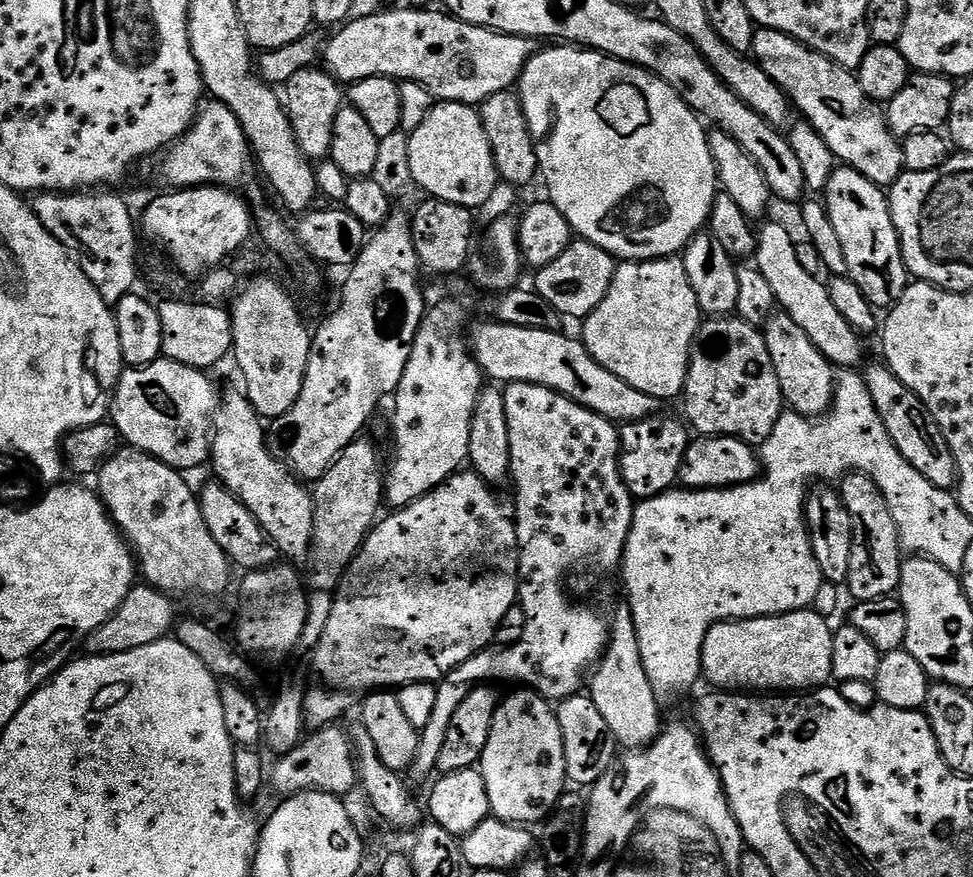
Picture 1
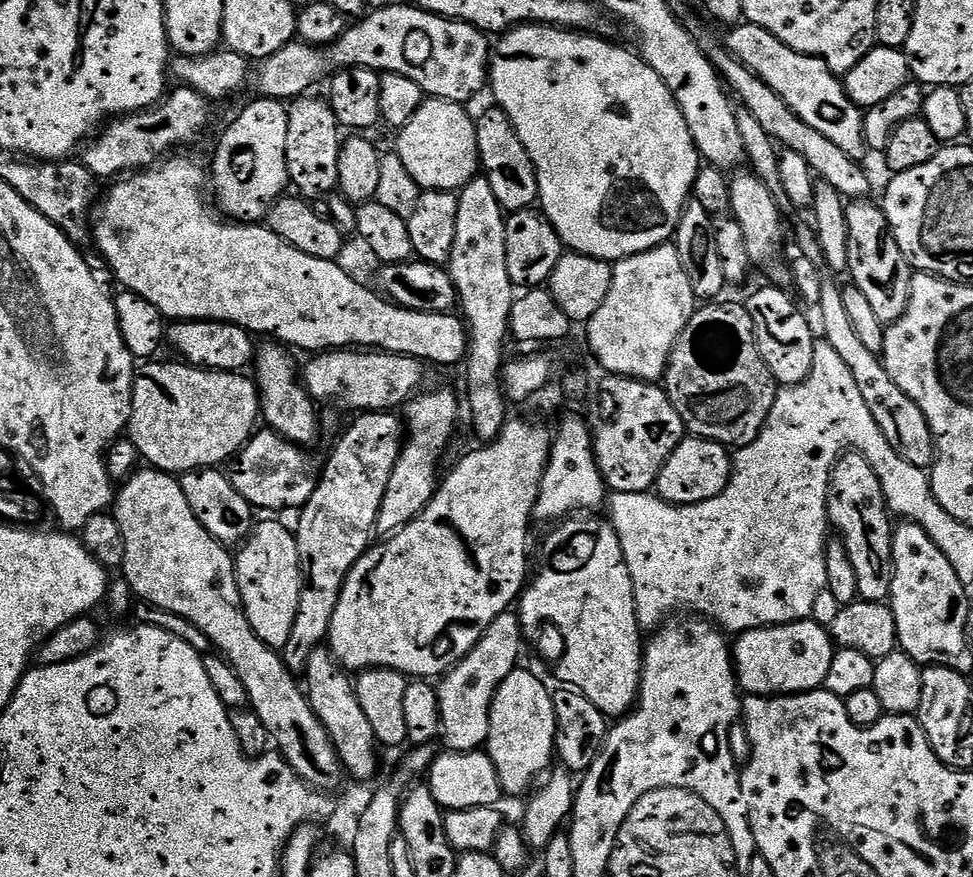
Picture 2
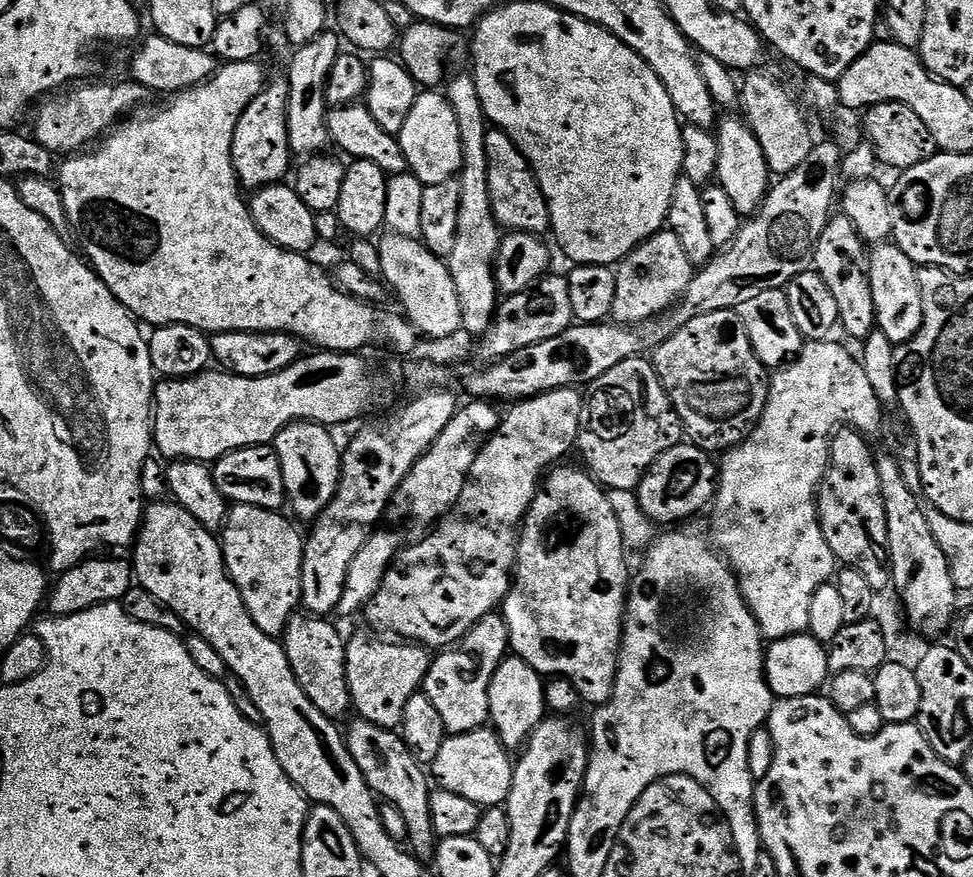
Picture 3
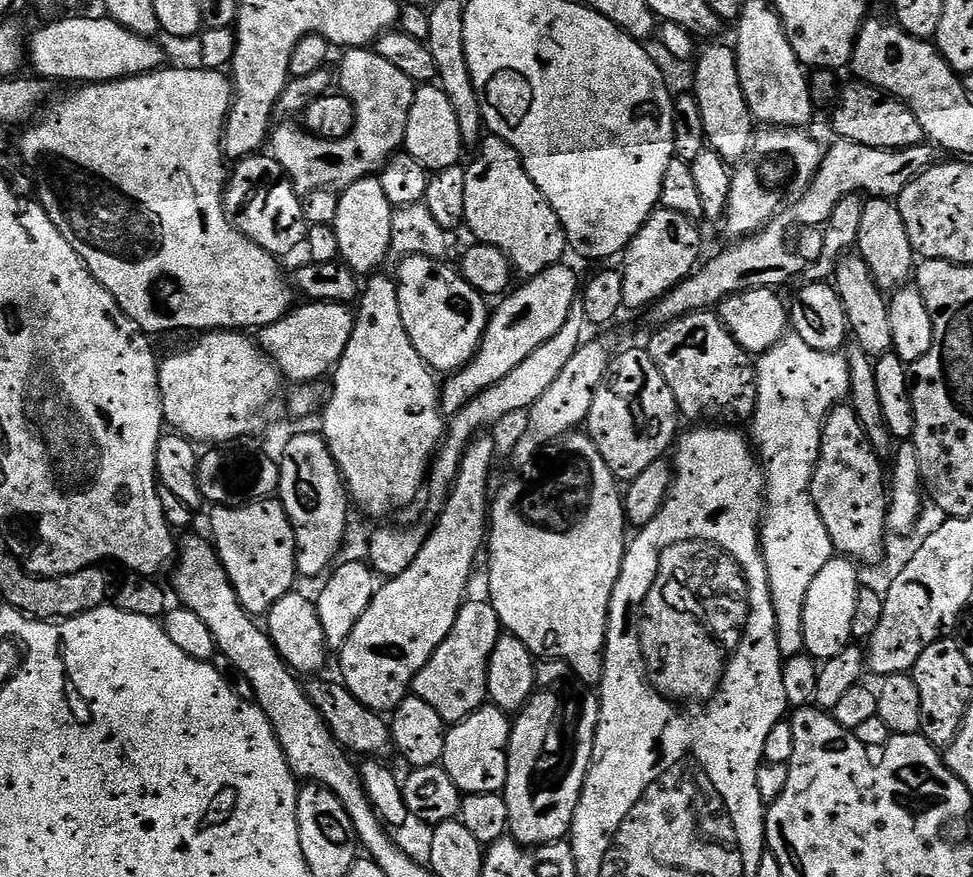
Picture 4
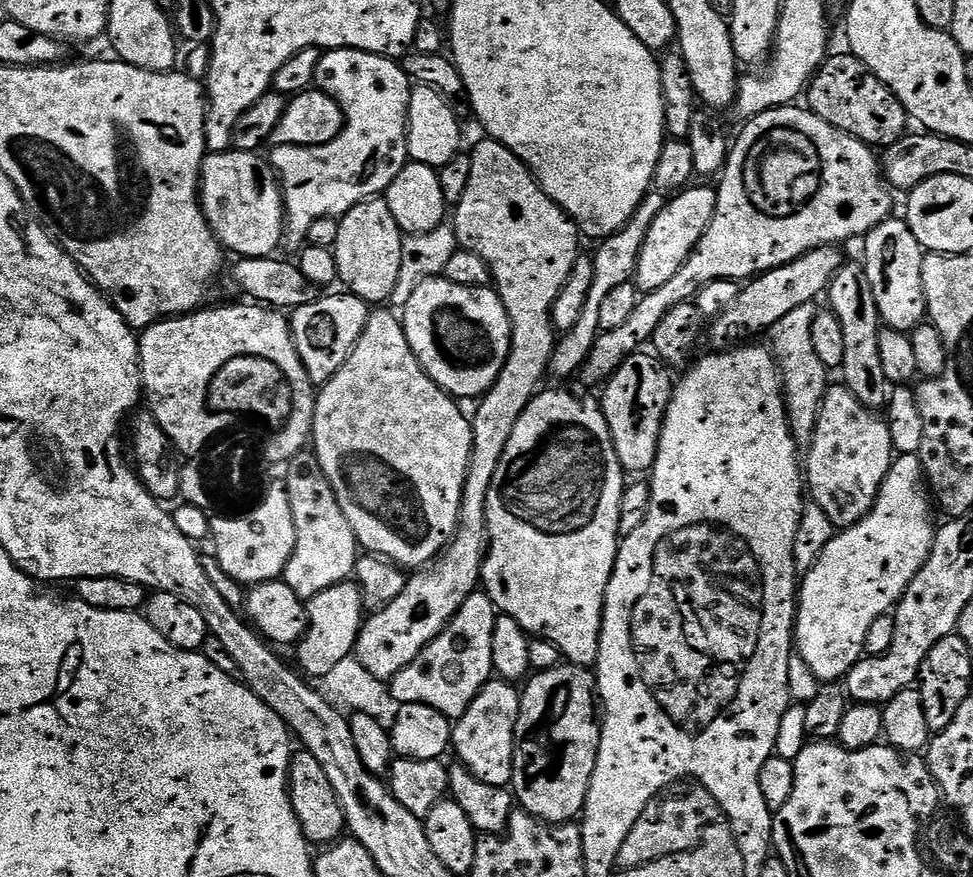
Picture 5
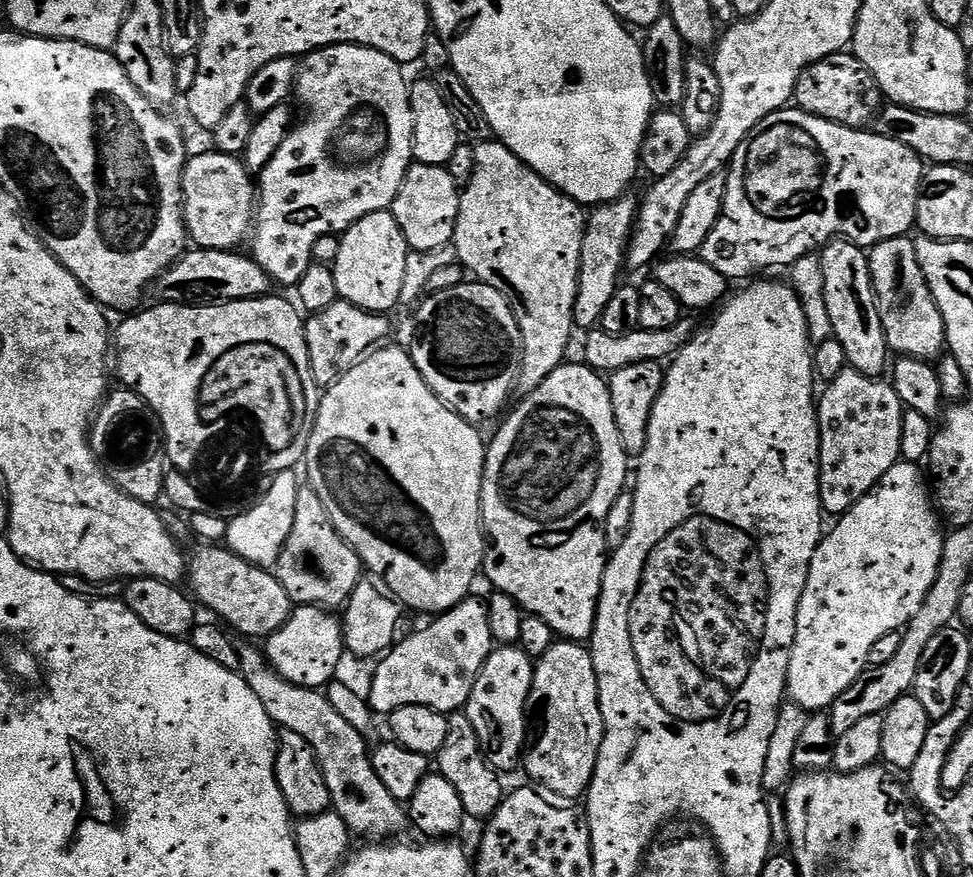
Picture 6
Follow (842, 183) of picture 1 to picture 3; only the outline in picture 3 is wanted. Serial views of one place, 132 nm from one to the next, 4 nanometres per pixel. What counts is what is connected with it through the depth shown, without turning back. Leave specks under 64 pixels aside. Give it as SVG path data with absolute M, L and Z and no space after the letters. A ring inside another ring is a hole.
M881 242L871 249L868 258L870 288L874 294L876 328L894 345L905 344L918 334L924 321L922 290L918 286L918 266L892 242Z

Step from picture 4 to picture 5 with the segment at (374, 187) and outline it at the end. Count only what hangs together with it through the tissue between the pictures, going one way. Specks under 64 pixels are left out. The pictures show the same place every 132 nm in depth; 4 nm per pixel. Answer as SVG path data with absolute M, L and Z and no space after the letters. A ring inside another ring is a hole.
M387 199L364 200L339 217L339 222L338 242L334 249L339 283L344 283L351 295L362 298L370 306L391 301L394 286L398 286L398 270L402 270L405 233L400 231L398 222L394 222L394 214L390 214Z

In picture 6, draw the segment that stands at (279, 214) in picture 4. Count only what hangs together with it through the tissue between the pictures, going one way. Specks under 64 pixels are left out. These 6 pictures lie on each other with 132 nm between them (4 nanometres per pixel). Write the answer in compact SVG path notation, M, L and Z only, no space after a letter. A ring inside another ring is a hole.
M209 150L197 156L189 155L182 178L184 195L184 230L196 248L210 250L239 249L254 227L254 213L258 203L258 188L253 173L244 166L240 156Z

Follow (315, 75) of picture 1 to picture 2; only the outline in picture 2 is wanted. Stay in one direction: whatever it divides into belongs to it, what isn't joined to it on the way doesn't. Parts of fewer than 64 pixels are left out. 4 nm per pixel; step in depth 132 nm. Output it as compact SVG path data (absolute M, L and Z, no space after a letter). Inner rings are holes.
M305 94L291 101L288 108L286 166L291 187L303 199L315 202L337 191L341 143L342 129L327 99L320 97L319 100L316 94Z

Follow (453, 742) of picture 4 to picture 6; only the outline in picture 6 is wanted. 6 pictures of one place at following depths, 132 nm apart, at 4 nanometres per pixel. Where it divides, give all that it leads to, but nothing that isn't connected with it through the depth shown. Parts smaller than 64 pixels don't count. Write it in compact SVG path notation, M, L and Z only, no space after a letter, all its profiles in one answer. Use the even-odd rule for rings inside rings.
M500 646L489 654L474 690L466 705L470 726L478 736L478 746L489 766L501 774L507 774L519 765L526 748L526 713L528 695L532 685L533 657L527 656L518 646Z

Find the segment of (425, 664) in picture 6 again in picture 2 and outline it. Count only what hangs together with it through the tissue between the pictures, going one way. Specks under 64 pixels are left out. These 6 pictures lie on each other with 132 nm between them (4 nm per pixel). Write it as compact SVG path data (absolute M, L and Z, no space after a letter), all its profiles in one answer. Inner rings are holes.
M505 610L502 614L498 614L498 618L494 618L494 622L490 622L486 634L482 634L482 638L470 650L470 654L466 654L455 666L443 673L438 684L438 691L440 693L442 741L444 740L443 747L447 751L478 752L487 745L492 703L498 694L498 686L502 686L502 682L506 682L506 678L510 678L510 674L516 671L521 663L520 655L524 652L524 639L526 639L526 633L519 615L515 611Z

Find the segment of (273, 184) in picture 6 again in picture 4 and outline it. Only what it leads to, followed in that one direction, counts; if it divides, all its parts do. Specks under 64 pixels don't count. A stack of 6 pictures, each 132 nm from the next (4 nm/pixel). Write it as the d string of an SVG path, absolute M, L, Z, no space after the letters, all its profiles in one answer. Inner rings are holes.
M347 49L338 72L341 93L355 107L355 126L342 139L318 139L294 120L279 123L270 136L270 152L284 168L297 192L307 194L319 188L343 190L362 178L379 173L404 145L410 106L416 84L392 62L373 49Z

